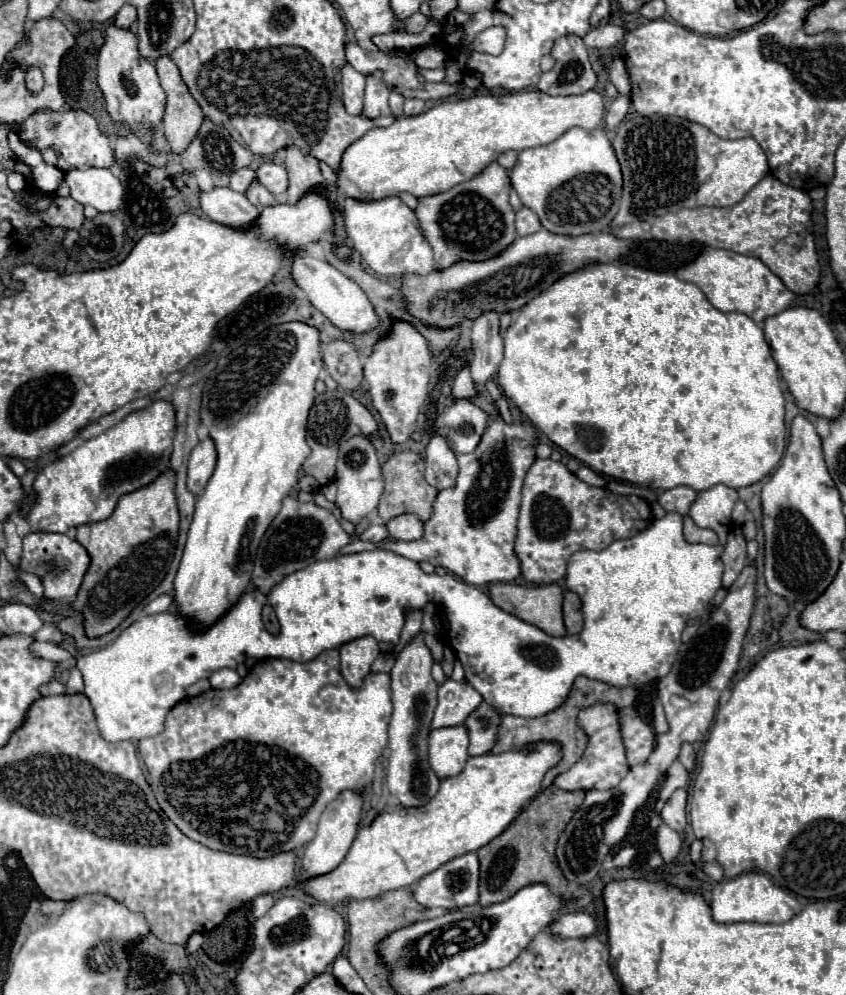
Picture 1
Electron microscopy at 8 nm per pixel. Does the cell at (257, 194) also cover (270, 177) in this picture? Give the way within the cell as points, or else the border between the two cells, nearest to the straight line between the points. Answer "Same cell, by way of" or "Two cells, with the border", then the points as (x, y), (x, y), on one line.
Two cells, with the border (257, 179), (259, 180), (259, 183), (262, 184), (262, 186), (265, 186), (273, 195), (277, 195), (279, 197)

